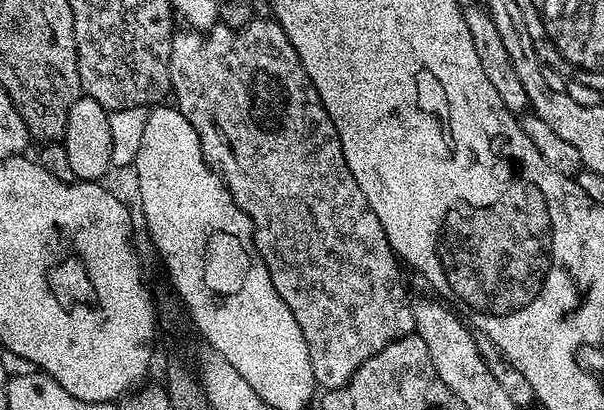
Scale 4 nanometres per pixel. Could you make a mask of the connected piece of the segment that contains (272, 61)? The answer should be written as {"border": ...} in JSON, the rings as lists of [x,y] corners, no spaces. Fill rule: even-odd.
{"border":[[[254,20],[239,30],[220,24],[210,26],[207,32],[192,28],[181,28],[174,33],[171,44],[171,60],[169,61],[169,89],[175,99],[175,105],[187,120],[191,120],[191,128],[201,141],[203,156],[207,164],[224,180],[229,187],[235,204],[253,222],[253,239],[261,258],[267,264],[271,284],[279,296],[283,296],[283,304],[291,308],[291,316],[295,316],[299,328],[303,328],[303,340],[307,340],[307,348],[311,352],[311,372],[314,383],[322,391],[334,390],[346,386],[351,376],[375,352],[383,352],[387,344],[399,340],[403,336],[414,333],[413,302],[405,291],[405,282],[401,279],[402,267],[393,253],[391,244],[383,232],[383,224],[379,224],[379,216],[371,212],[371,204],[367,204],[367,196],[363,196],[363,188],[355,184],[355,176],[351,176],[351,168],[347,168],[347,160],[343,156],[343,144],[339,140],[339,132],[335,132],[335,124],[323,104],[319,100],[319,92],[315,92],[315,84],[307,76],[295,48],[291,48],[291,40],[283,32],[276,20],[260,22]]]}

